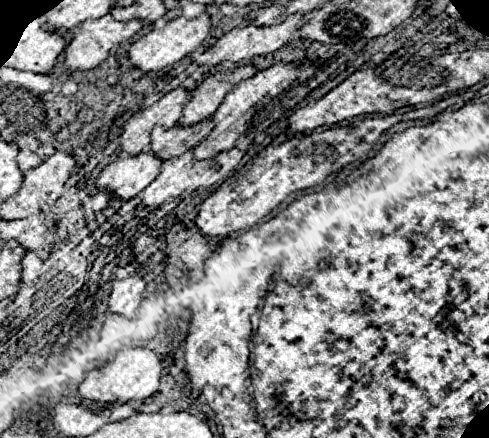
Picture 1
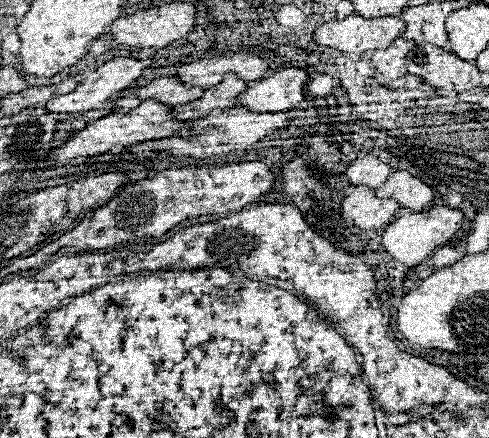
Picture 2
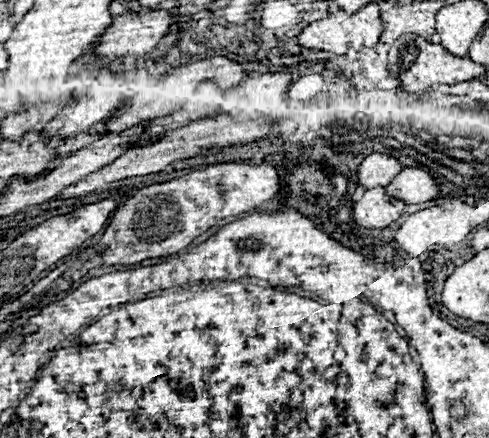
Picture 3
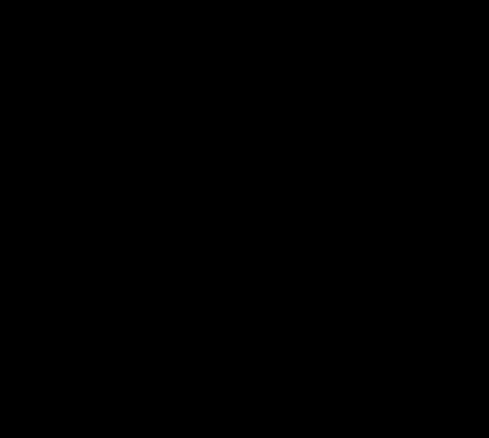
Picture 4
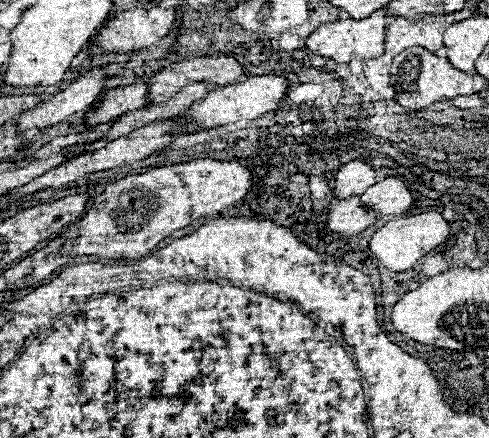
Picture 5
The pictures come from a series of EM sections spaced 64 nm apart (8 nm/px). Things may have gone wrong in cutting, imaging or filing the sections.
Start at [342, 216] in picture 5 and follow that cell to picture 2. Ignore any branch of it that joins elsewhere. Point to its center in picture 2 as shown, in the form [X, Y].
[363, 209]

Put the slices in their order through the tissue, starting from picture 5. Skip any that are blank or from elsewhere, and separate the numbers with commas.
5, 3, 2, 1

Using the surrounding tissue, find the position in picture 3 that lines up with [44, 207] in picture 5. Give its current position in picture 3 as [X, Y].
[65, 221]

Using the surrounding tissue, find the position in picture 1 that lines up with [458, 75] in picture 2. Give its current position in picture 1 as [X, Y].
[0, 289]

